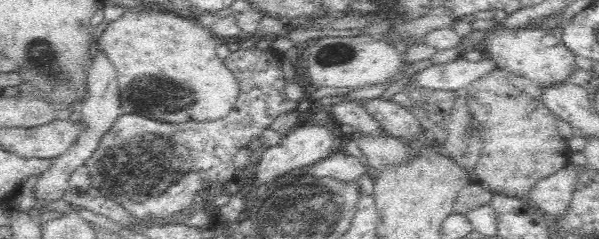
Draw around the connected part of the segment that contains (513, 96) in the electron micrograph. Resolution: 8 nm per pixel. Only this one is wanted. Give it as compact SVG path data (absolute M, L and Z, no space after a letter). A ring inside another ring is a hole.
M498 67L488 76L475 80L461 94L466 99L470 119L480 124L476 129L482 134L482 150L471 172L493 193L530 201L529 192L538 182L555 175L570 163L573 151L557 129L570 127L570 124L556 116L542 102L542 96L540 100L534 100L512 86L504 68Z

